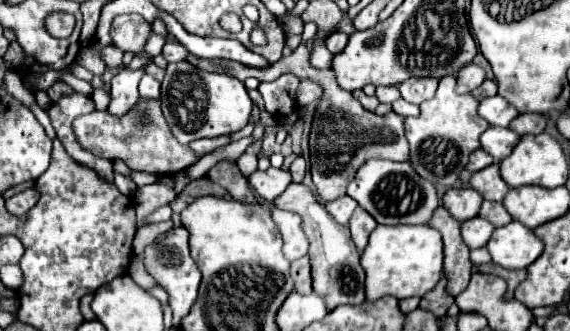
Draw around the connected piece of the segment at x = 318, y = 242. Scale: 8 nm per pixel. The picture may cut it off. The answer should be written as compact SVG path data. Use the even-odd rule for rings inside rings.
M289 184L285 192L277 196L275 204L277 208L291 210L303 218L301 226L305 228L305 234L311 242L309 254L313 262L313 290L325 298L329 310L341 304L361 304L365 300L365 274L359 262L361 254L351 242L349 230L327 214L327 210L315 200L313 192L305 184Z

